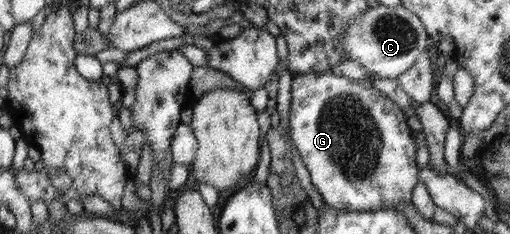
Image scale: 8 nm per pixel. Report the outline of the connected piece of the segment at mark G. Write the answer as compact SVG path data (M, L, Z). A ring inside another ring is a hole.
M331 72L310 73L294 75L292 80L292 98L290 98L289 110L289 128L292 142L300 154L306 169L310 173L311 182L316 190L322 195L326 205L337 208L338 210L349 212L371 211L378 209L397 210L403 214L400 204L412 204L412 189L418 184L418 172L420 172L417 163L417 146L413 140L414 131L410 131L407 125L407 118L398 104L380 94L379 91L372 88L364 88L363 85L357 84L354 80L341 75L334 75Z

